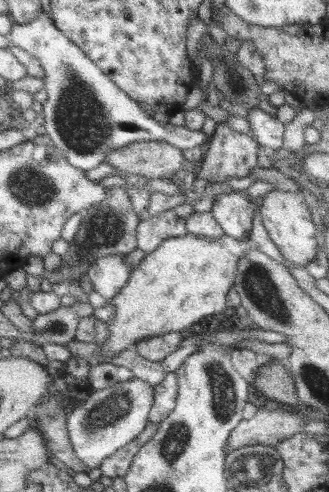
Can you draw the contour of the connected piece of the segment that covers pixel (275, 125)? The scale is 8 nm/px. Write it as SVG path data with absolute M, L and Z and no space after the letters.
M258 107L251 108L245 119L248 120L253 135L249 137L257 145L263 147L266 153L283 148L285 124L279 119L268 115Z

